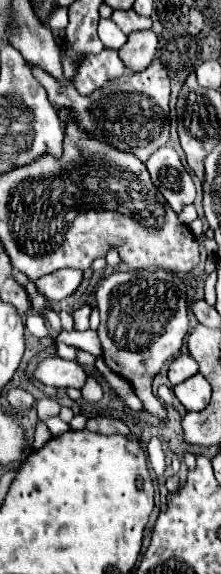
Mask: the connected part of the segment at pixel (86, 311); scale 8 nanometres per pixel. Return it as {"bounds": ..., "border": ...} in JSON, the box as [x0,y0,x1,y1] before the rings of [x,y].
{"bounds":[73,304,91,330],"border":[[[83,304],[83,306],[79,306],[79,308],[73,312],[77,330],[87,330],[87,328],[89,328],[89,314],[91,314],[91,306],[89,306],[89,304]]]}

